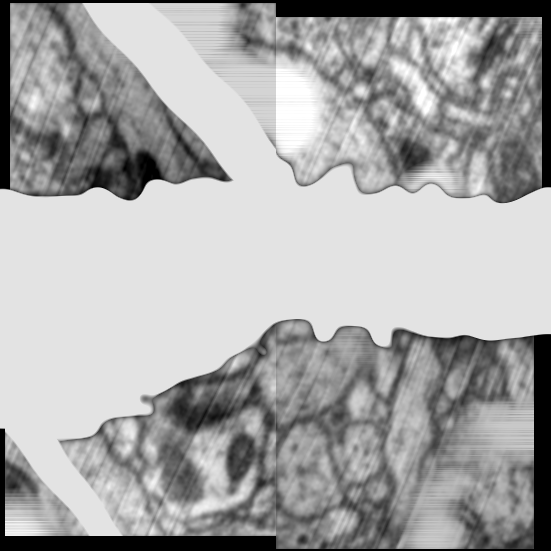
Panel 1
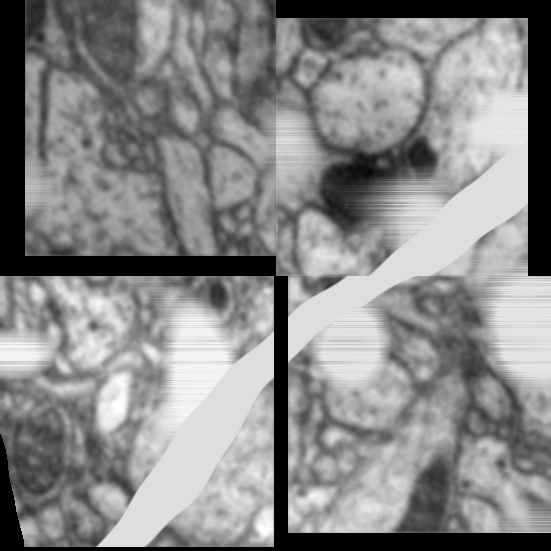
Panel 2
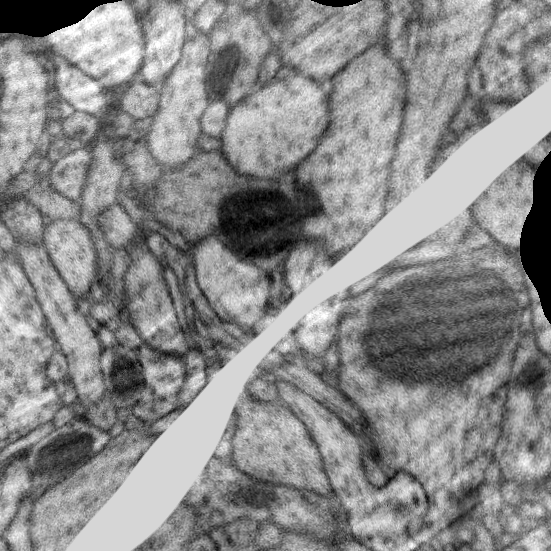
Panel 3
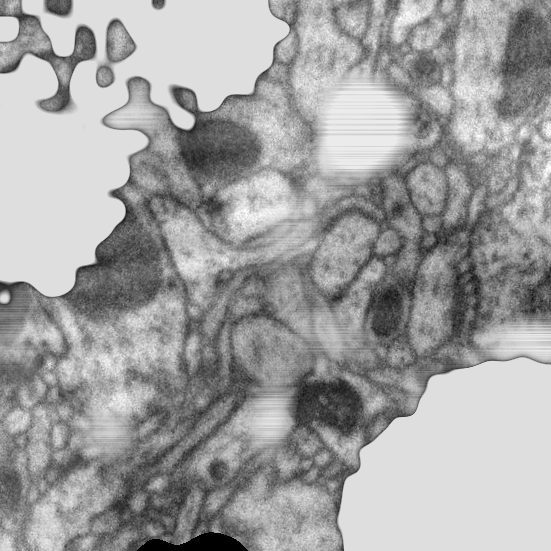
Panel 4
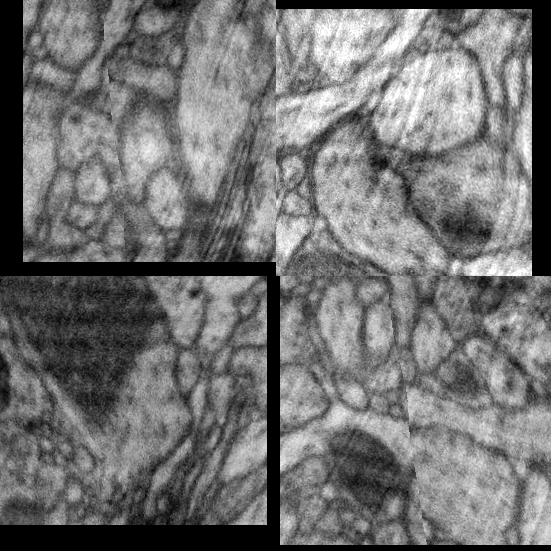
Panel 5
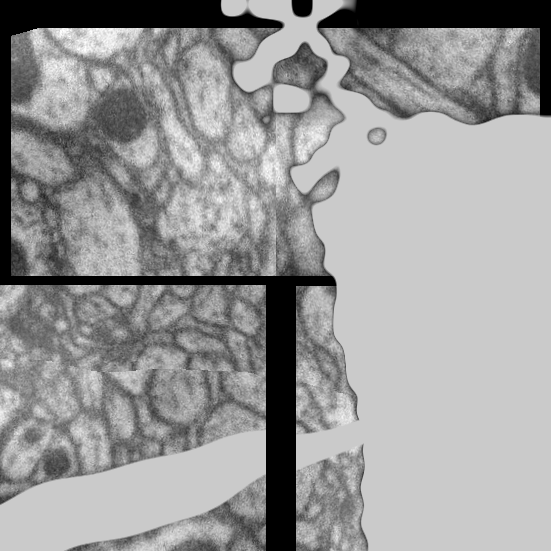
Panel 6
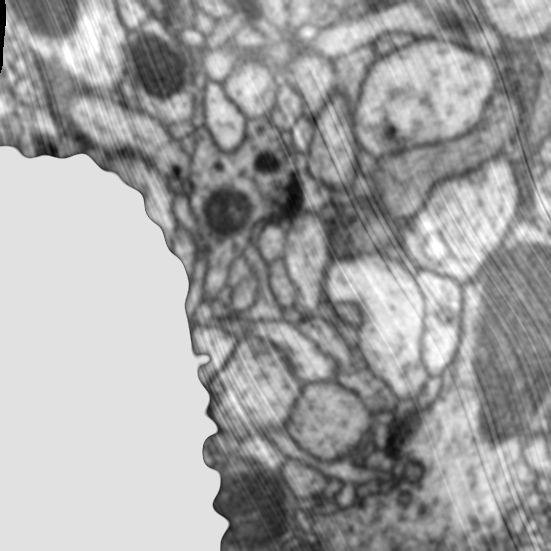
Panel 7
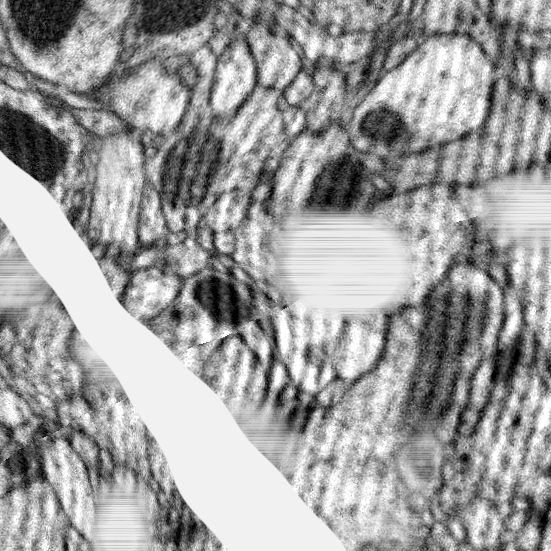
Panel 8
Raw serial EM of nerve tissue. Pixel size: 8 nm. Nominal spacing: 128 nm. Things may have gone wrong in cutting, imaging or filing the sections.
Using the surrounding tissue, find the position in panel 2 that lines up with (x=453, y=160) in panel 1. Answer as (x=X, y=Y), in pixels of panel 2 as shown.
(x=101, y=429)

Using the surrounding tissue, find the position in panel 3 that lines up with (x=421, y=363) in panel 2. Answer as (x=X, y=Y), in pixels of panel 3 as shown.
(x=307, y=413)

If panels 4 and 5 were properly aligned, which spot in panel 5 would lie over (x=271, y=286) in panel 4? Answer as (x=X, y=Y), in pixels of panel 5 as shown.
(x=260, y=313)

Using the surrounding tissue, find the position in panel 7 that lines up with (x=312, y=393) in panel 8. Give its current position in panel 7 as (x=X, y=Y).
(x=411, y=403)

